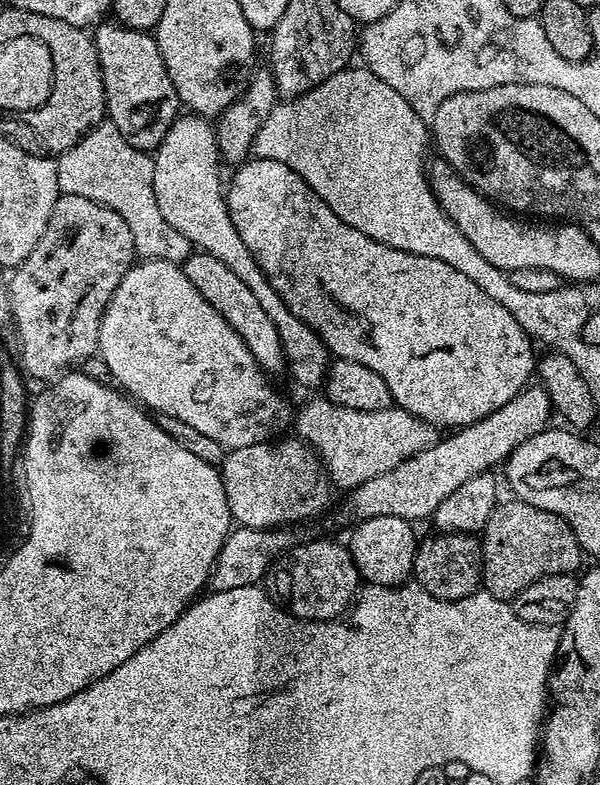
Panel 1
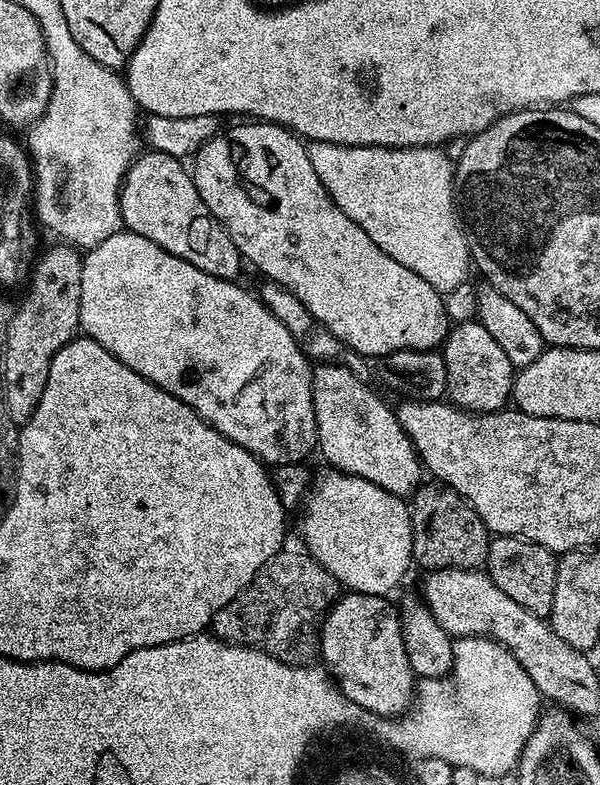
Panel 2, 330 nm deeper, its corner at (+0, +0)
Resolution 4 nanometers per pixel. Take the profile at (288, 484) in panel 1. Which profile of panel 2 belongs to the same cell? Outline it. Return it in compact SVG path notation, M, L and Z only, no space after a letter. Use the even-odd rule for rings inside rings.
M327 471L311 481L310 491L302 501L303 547L345 589L361 596L387 597L414 564L409 505L401 497L382 490L382 486L366 482L366 478Z

